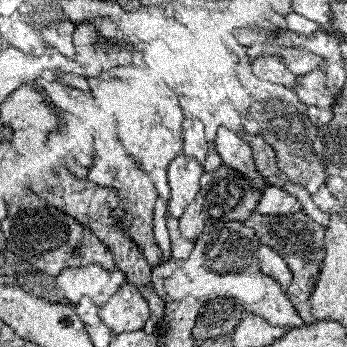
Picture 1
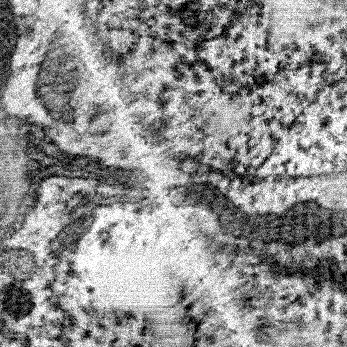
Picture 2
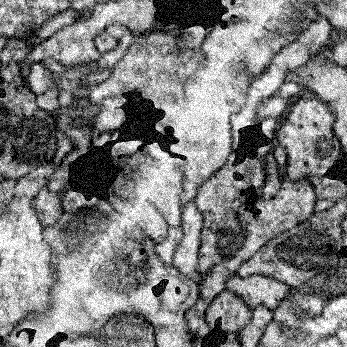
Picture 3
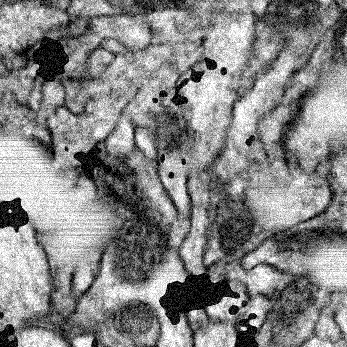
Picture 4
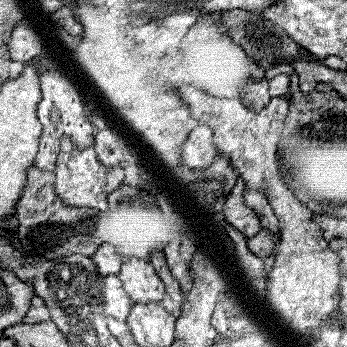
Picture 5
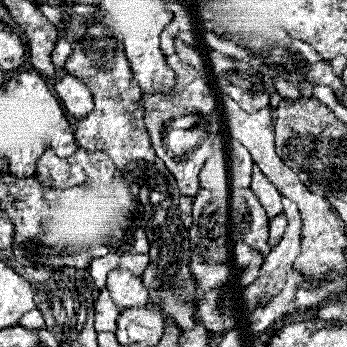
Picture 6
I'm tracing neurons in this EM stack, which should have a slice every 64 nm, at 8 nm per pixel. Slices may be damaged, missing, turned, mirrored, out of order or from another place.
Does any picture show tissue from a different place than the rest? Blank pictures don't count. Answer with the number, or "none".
2

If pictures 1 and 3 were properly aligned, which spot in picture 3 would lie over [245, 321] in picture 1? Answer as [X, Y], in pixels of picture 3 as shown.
[103, 342]

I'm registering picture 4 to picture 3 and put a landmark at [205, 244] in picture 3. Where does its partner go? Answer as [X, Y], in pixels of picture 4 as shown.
[209, 239]

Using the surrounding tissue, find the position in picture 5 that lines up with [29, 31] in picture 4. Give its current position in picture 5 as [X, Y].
[300, 30]

